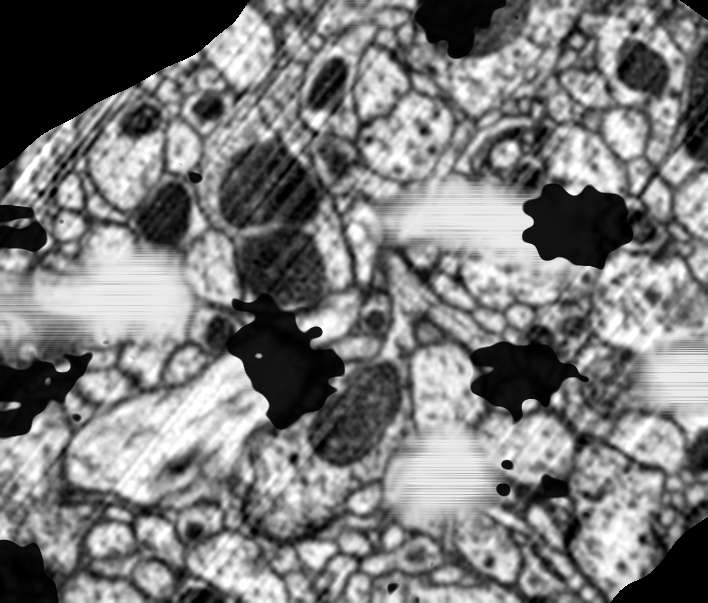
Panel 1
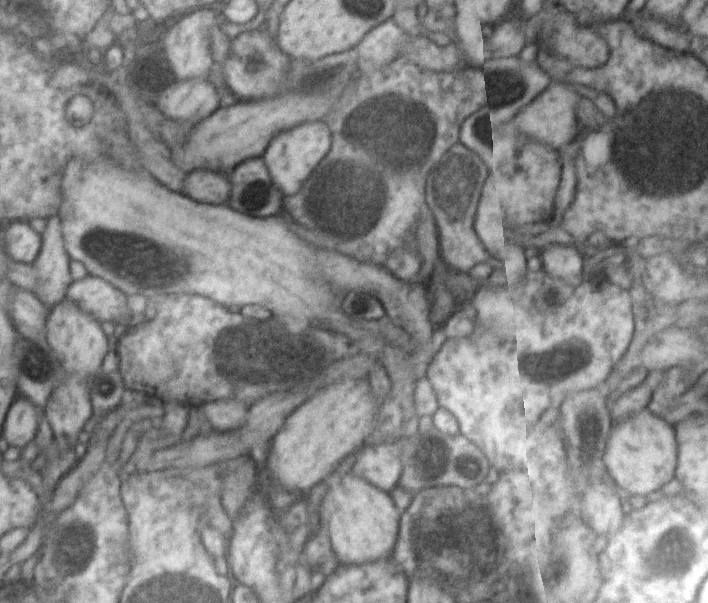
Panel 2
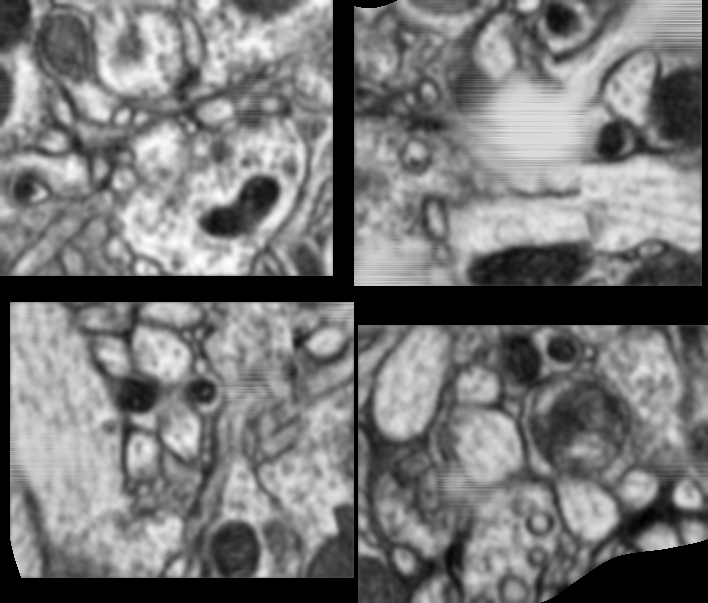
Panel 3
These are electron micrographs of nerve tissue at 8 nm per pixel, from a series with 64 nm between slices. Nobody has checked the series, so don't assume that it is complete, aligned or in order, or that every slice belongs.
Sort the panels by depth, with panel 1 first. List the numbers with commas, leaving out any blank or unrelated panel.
1, 2, 3

